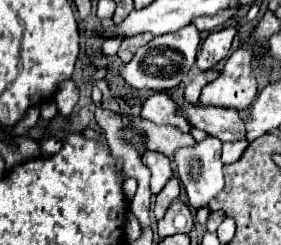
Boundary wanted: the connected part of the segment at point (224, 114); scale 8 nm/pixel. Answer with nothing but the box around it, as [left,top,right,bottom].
[178,104,244,142]

